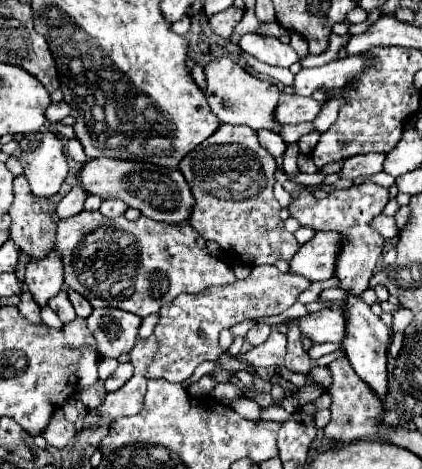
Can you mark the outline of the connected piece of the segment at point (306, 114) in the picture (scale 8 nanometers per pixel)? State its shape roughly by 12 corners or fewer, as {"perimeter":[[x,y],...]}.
{"perimeter":[[280,94],[274,118],[280,124],[312,122],[322,102]]}

